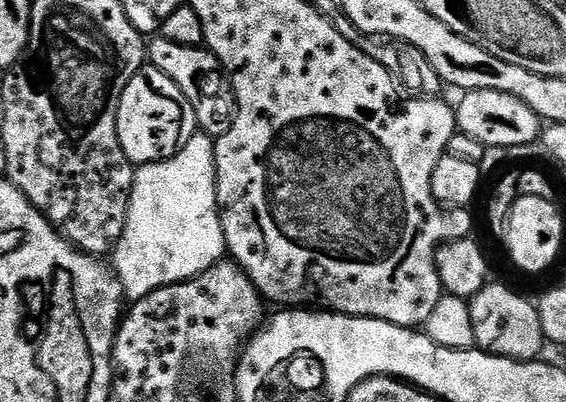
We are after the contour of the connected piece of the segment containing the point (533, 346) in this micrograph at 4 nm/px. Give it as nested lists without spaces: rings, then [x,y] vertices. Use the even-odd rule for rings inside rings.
[[[487,283],[470,302],[470,332],[472,341],[483,353],[507,357],[513,361],[532,361],[539,356],[546,336],[540,327],[538,306],[533,300],[521,297],[506,285]]]

